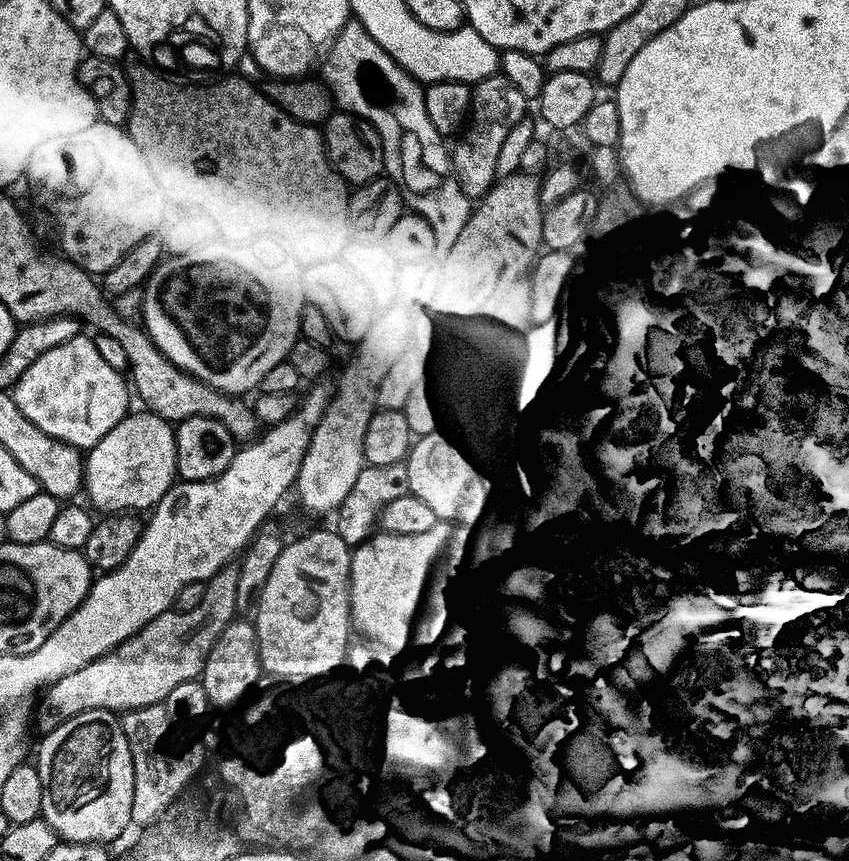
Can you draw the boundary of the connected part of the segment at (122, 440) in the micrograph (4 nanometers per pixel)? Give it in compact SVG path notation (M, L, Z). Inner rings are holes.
M155 415L132 416L124 419L106 434L93 448L87 449L86 459L82 464L82 492L97 508L100 514L136 514L139 508L151 510L174 484L174 432L169 421Z

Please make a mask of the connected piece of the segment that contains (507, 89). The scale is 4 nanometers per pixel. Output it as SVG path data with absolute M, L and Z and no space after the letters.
M503 74L487 76L485 80L478 81L471 89L471 94L470 115L467 117L466 127L459 133L460 141L451 145L450 159L452 175L460 183L460 189L470 198L479 198L488 191L497 177L496 167L502 142L506 142L508 131L515 124L521 123L520 115L524 112L526 97Z

